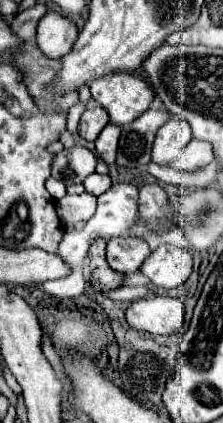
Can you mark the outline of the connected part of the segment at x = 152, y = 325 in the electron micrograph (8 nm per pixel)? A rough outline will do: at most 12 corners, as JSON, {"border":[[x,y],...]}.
{"border":[[171,295],[133,301],[133,329],[171,335],[183,325],[183,303]]}

